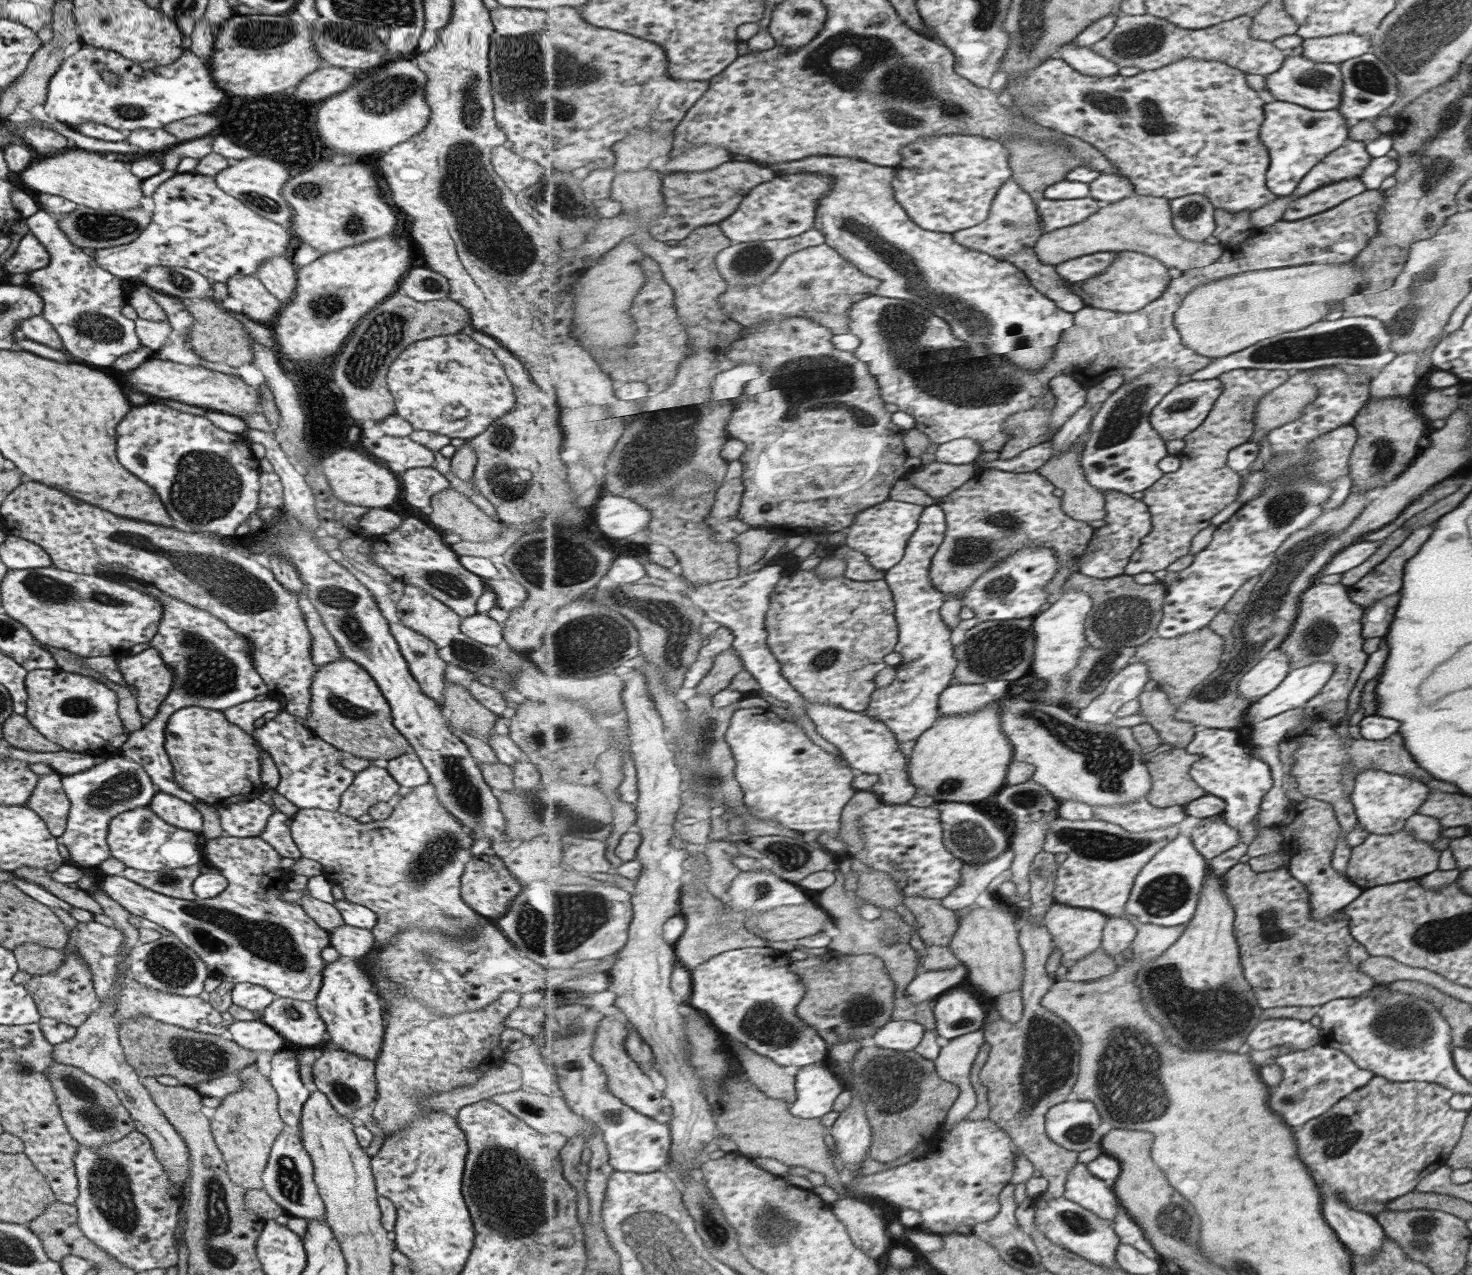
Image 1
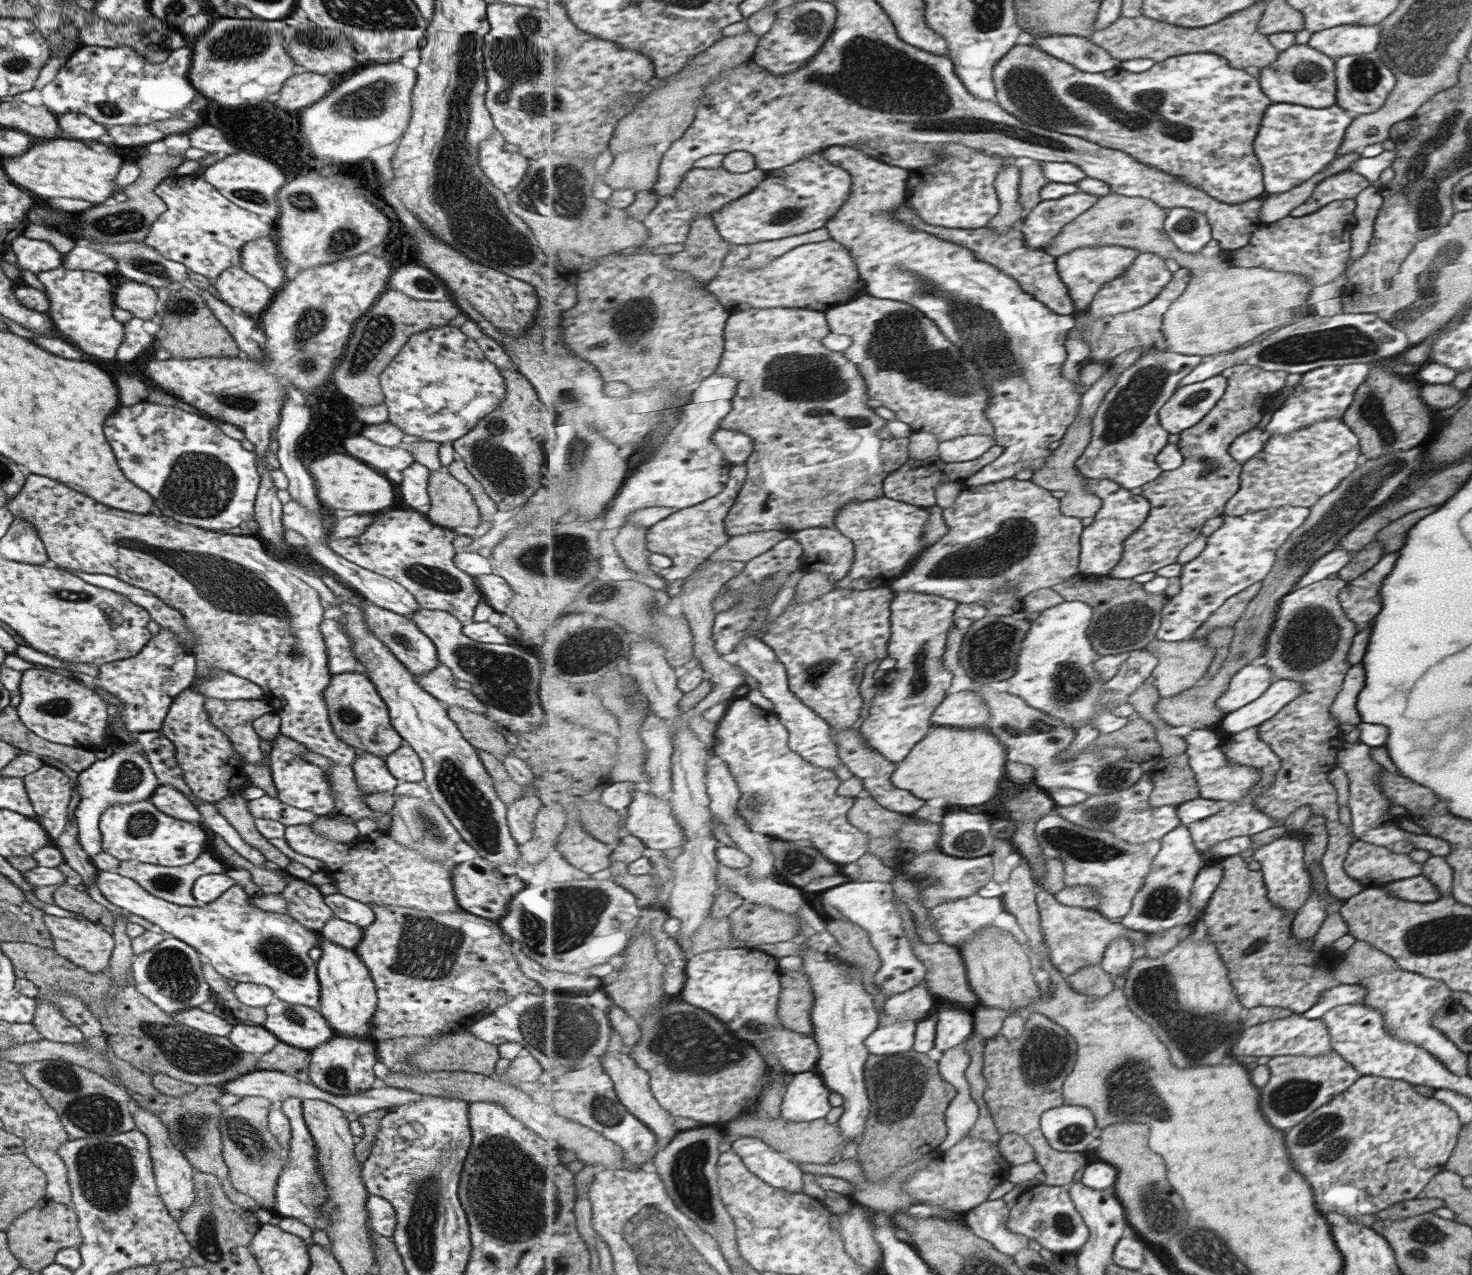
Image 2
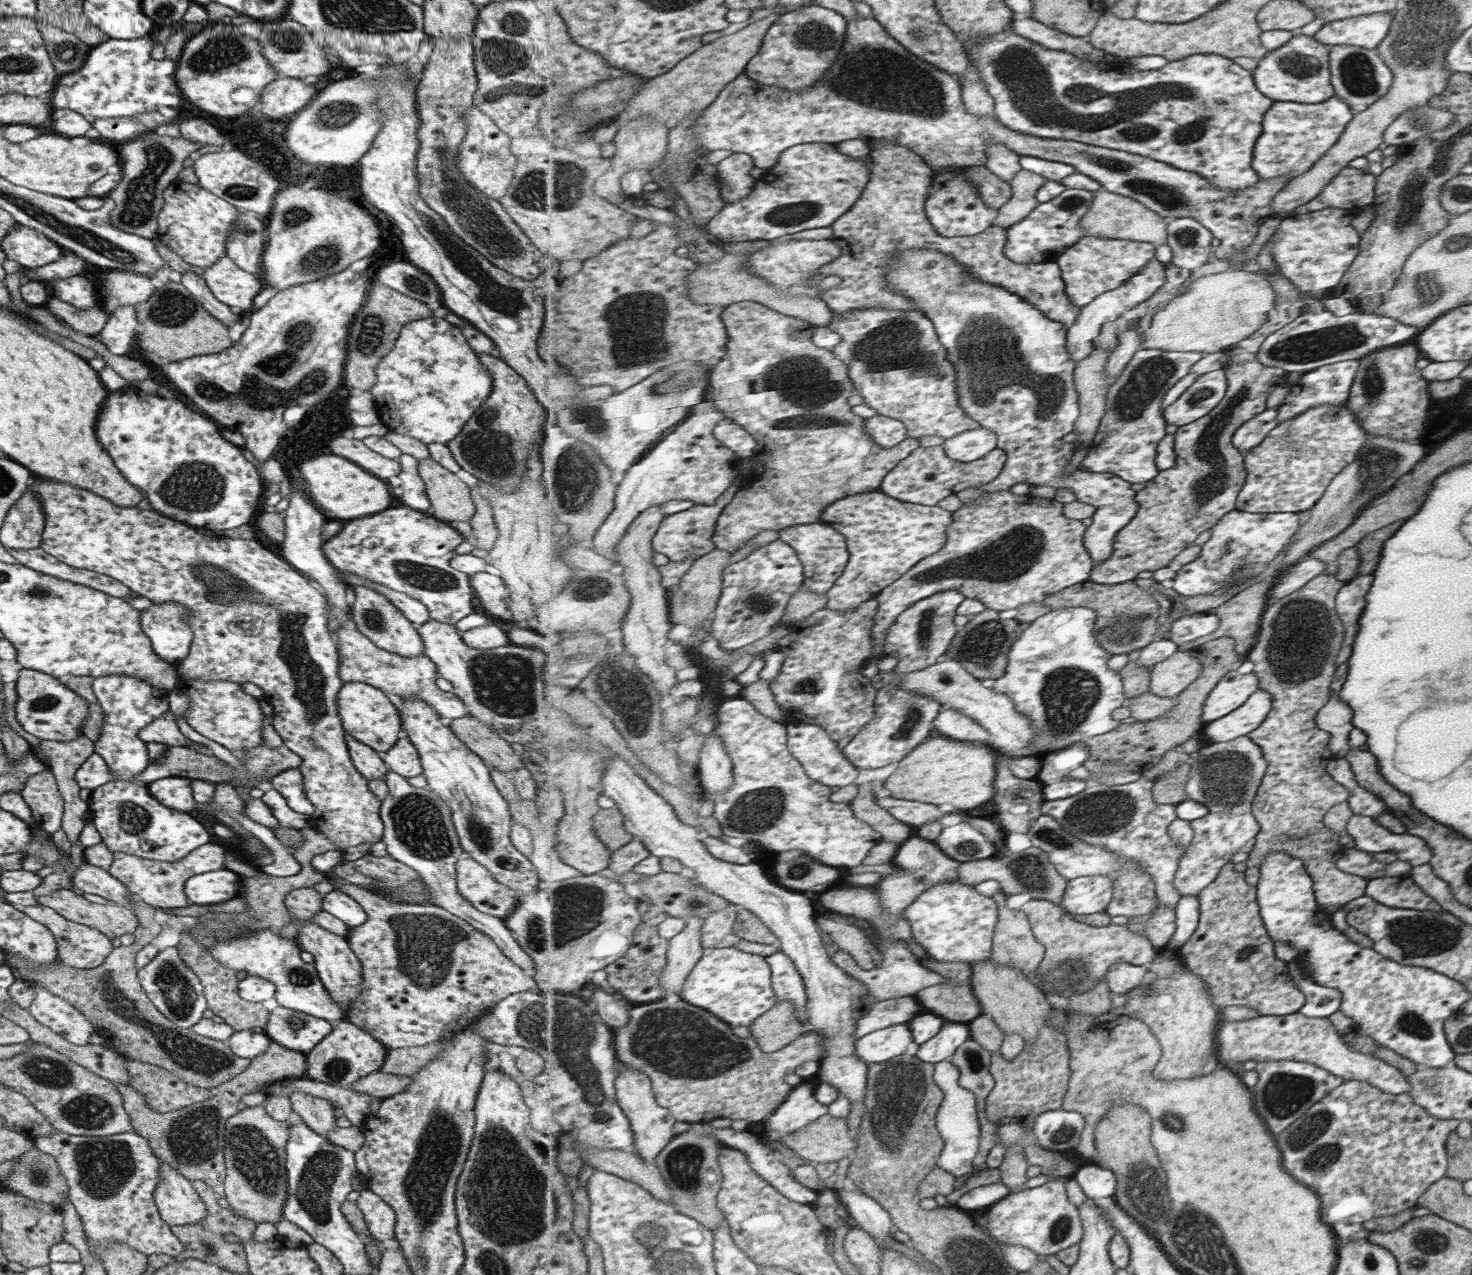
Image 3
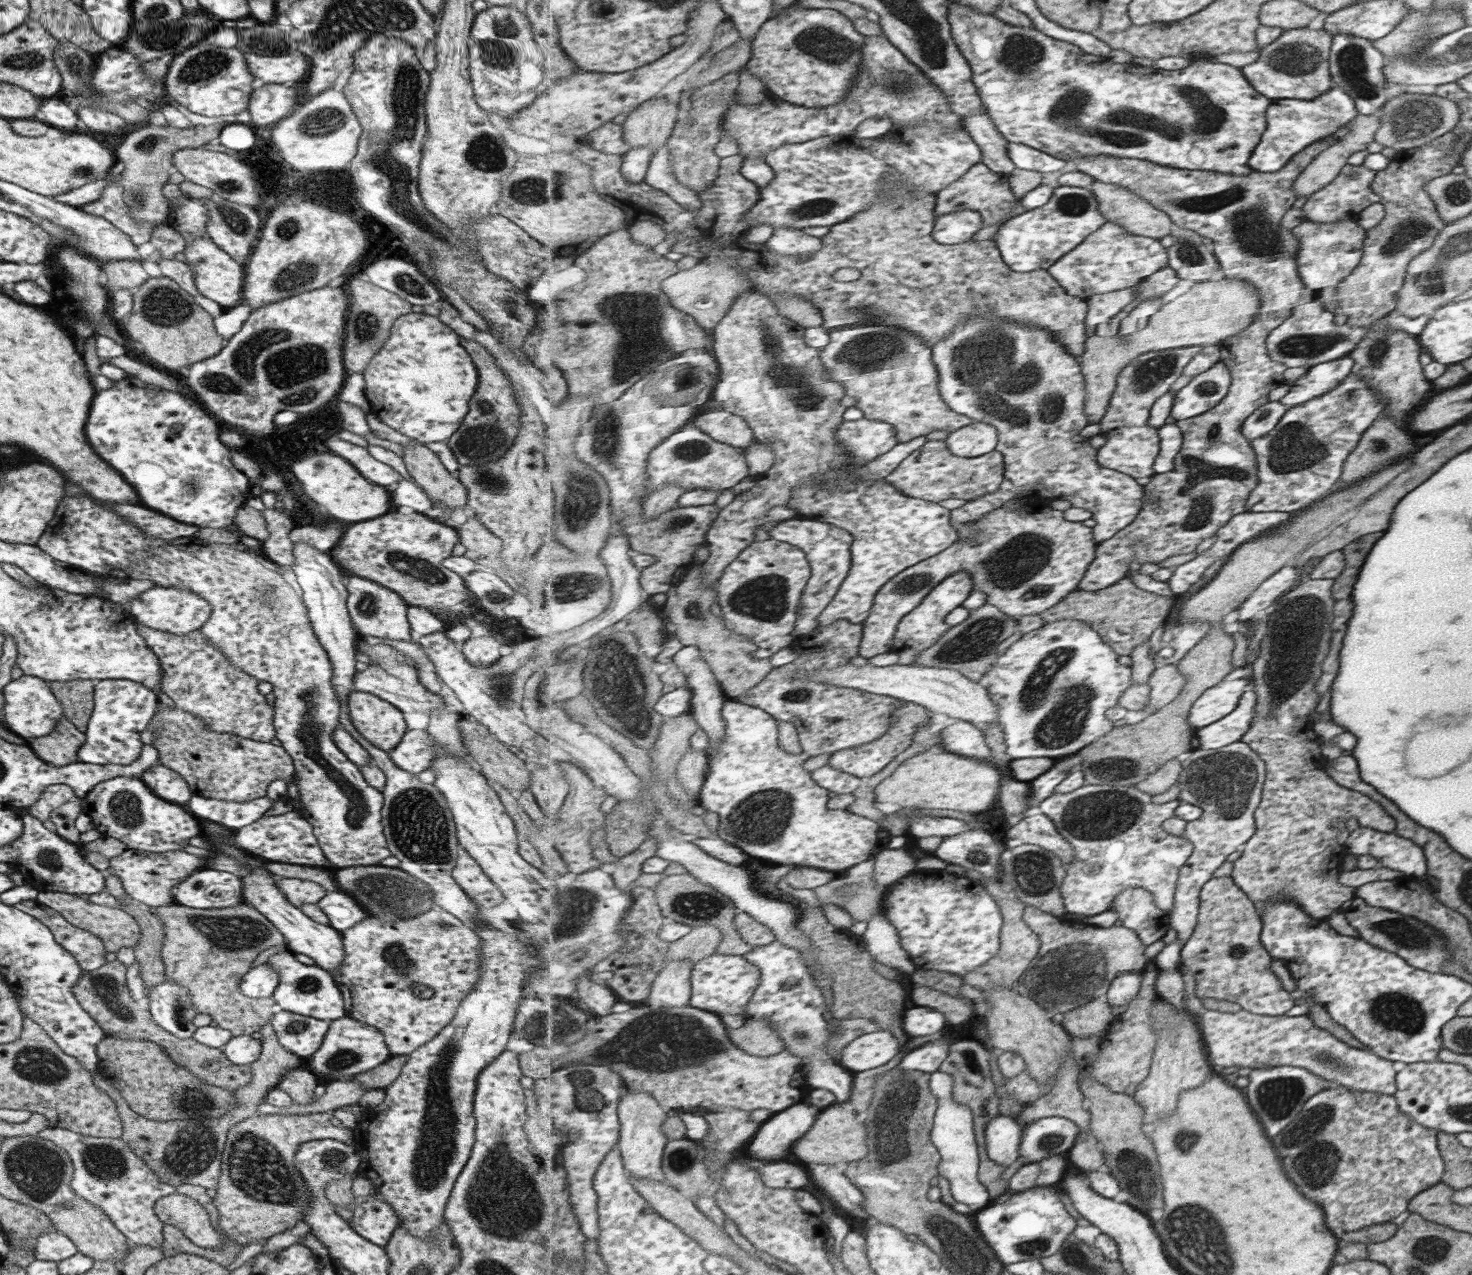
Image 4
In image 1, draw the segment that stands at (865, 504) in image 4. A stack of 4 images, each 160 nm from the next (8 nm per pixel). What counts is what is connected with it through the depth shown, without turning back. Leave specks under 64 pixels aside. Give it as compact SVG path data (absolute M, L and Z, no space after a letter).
M889 498L884 503L859 512L857 520L849 526L844 542L847 546L865 553L875 568L882 571L891 570L904 559L905 548L909 544L909 538L915 534L919 526L919 518L923 510L925 510L924 506Z

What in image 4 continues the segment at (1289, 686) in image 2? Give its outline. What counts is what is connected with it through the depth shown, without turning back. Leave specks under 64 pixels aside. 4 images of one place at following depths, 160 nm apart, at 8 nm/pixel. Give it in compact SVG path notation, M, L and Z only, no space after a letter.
M1248 687L1231 714L1196 731L1196 746L1203 750L1218 749L1242 740L1255 718L1255 706L1255 689Z

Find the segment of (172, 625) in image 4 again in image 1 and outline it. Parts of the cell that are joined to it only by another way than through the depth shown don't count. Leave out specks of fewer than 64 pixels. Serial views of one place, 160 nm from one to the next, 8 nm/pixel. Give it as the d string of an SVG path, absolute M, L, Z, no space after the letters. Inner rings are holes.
M154 649L122 657L117 660L117 668L124 676L127 688L137 691L136 707L142 722L146 723L169 692L174 672L167 669ZM111 757L87 770L62 775L63 792L68 798L65 830L57 837L69 853L69 859L83 869L94 870L110 856L106 843L109 821L120 812L147 807L156 793L147 773L131 759Z

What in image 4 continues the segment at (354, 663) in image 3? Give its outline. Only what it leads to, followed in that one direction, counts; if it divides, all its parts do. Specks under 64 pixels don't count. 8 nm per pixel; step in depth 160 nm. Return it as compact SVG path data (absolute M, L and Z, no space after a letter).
M360 638L356 643L356 650L368 656L373 664L358 666L352 676L352 690L363 691L385 700L398 708L401 712L426 712L428 715L434 708L445 707L444 700L439 694L429 692L420 682L416 673L416 666L406 656L387 645L370 645Z

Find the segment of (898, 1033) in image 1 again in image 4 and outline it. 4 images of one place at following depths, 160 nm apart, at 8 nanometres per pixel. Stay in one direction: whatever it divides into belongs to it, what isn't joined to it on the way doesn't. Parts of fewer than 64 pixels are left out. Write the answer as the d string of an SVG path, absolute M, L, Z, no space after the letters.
M880 1028L877 1032L860 1036L848 1044L838 1061L856 1074L891 1062L901 1047L899 1038L895 1038L887 1029Z

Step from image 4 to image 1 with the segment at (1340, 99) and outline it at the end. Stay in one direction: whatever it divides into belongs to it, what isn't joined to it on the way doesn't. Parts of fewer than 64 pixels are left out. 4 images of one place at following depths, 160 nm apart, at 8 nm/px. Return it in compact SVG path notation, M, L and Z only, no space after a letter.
M1274 100L1265 103L1263 110L1264 119L1260 124L1259 138L1263 146L1268 149L1268 156L1271 159L1271 165L1267 170L1267 188L1277 197L1291 195L1303 177L1321 159L1335 151L1337 147L1343 146L1345 140L1349 138L1347 121L1337 109L1314 111L1313 109L1303 108L1298 104L1291 104L1289 101Z

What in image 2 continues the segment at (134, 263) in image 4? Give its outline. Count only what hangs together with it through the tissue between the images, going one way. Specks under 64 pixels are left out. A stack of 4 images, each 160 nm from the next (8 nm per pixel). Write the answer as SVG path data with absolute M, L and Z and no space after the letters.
M123 281L113 287L112 301L115 308L122 308L130 312L133 317L142 321L153 319L157 314L159 305L155 289L138 282Z

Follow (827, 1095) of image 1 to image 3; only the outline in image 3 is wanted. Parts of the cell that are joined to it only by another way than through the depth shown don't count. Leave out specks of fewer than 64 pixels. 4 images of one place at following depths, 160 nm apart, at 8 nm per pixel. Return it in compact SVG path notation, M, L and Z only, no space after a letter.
M802 1081L793 1087L787 1100L766 1121L767 1125L763 1130L771 1131L766 1140L777 1146L779 1138L815 1123L827 1115L829 1109L817 1100L815 1086L811 1082Z

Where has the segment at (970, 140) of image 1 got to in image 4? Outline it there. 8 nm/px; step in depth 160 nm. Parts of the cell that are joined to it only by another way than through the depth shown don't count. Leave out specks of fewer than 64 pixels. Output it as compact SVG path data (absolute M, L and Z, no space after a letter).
M967 209L936 217L933 236L941 244L967 243L984 227L980 212Z

